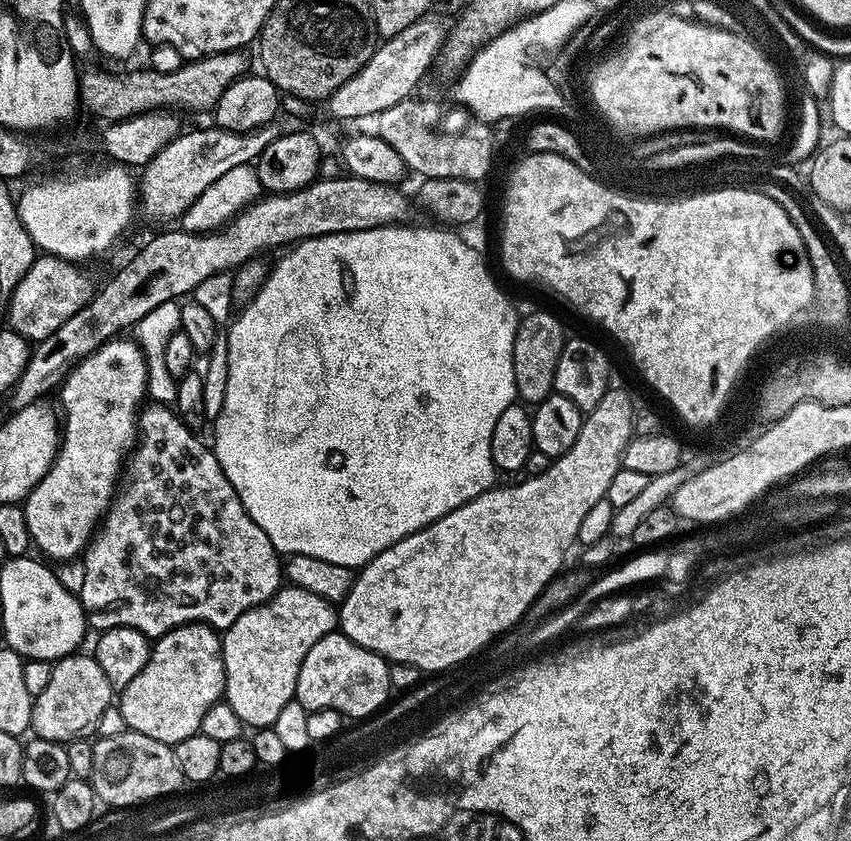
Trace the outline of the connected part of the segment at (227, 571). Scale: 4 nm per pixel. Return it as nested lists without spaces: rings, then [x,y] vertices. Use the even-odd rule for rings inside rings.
[[[153,402],[149,403],[140,415],[138,445],[126,470],[126,483],[82,556],[86,582],[82,582],[78,599],[84,607],[89,629],[133,628],[149,638],[162,637],[183,624],[207,624],[210,628],[223,630],[231,626],[246,610],[268,603],[282,587],[282,560],[276,547],[272,545],[270,538],[266,538],[262,526],[258,526],[258,522],[254,522],[254,518],[246,514],[234,486],[230,486],[226,474],[222,474],[222,466],[218,466],[215,452],[205,441],[203,444],[183,423],[187,424],[171,407]]]

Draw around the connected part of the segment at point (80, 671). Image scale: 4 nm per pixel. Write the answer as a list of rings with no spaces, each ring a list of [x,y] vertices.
[[[80,655],[63,656],[55,661],[46,690],[32,701],[31,731],[39,739],[67,742],[83,737],[87,733],[84,731],[95,726],[103,711],[113,703],[114,690],[106,674],[102,674],[102,666],[98,666],[95,655]]]

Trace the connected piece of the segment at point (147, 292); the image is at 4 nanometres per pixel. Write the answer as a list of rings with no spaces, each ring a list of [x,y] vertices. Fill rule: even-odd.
[[[341,174],[336,180],[317,179],[315,182],[299,188],[293,192],[273,192],[261,195],[252,203],[245,205],[226,224],[208,232],[164,232],[153,240],[148,240],[104,285],[99,285],[98,291],[88,301],[74,318],[66,318],[50,338],[39,341],[31,349],[26,370],[14,382],[10,389],[12,396],[13,413],[26,406],[43,401],[48,391],[55,389],[68,375],[70,369],[77,362],[85,360],[91,352],[96,352],[108,340],[119,337],[123,328],[131,329],[139,320],[145,318],[150,310],[164,302],[179,301],[189,294],[195,293],[196,287],[206,278],[227,273],[229,270],[239,269],[253,258],[259,257],[259,252],[267,248],[280,248],[295,245],[302,240],[309,240],[315,236],[329,236],[335,232],[353,232],[354,230],[370,230],[371,228],[391,228],[404,226],[409,223],[412,216],[412,204],[402,187],[396,184],[383,184],[382,182],[366,181],[360,177]]]

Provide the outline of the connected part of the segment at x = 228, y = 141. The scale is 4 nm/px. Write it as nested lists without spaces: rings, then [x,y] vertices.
[[[277,114],[270,123],[249,132],[231,132],[215,126],[196,128],[193,132],[181,131],[149,164],[143,165],[143,203],[145,200],[149,210],[160,216],[179,217],[196,201],[198,194],[202,194],[206,186],[222,178],[226,170],[234,170],[234,166],[252,164],[260,157],[262,150],[270,146],[270,142],[274,142],[279,136],[301,131],[300,123],[301,117]]]

